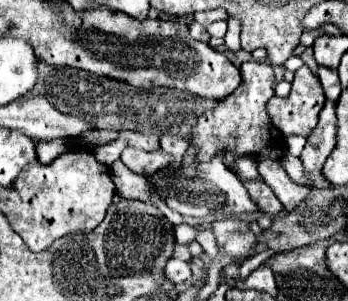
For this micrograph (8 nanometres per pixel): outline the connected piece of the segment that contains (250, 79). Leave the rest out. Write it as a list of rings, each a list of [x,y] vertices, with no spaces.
[[[244,62],[240,66],[242,74],[242,84],[226,98],[222,98],[216,108],[204,112],[200,116],[196,128],[190,134],[190,142],[198,146],[196,160],[206,162],[212,156],[216,156],[218,150],[226,150],[224,164],[232,166],[234,158],[238,156],[252,156],[256,160],[262,158],[272,158],[280,160],[286,152],[286,140],[276,132],[272,126],[268,112],[266,112],[266,102],[274,96],[274,72],[272,66],[266,62]]]

